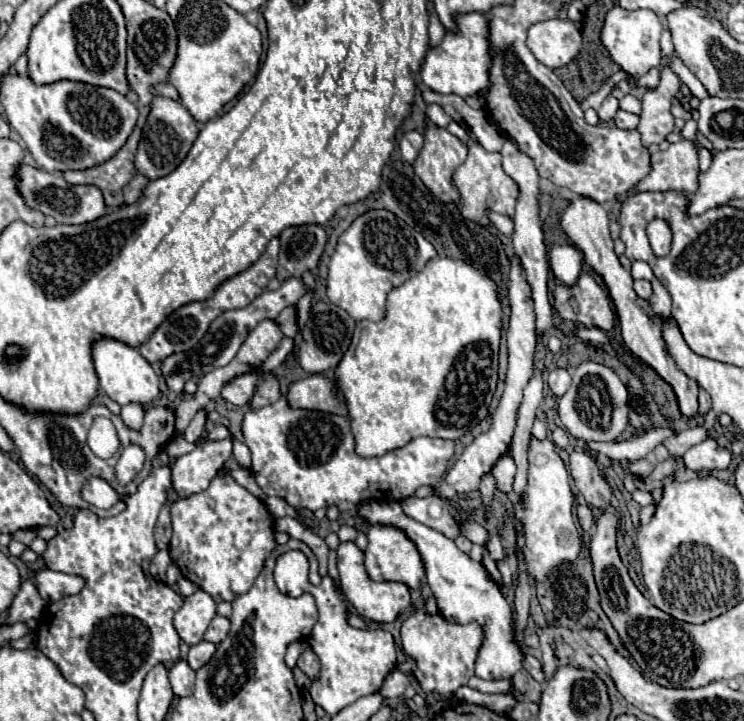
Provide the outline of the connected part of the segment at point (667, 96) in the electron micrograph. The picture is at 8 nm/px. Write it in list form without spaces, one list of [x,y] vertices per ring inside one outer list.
[[[664,66],[660,72],[660,84],[652,90],[646,90],[638,124],[644,146],[652,148],[660,144],[674,130],[674,116],[670,114],[670,108],[674,96],[680,92],[680,86],[682,80],[670,70],[670,66]]]

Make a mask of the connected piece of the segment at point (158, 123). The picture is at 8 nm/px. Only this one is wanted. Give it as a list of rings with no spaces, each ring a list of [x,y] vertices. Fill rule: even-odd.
[[[156,94],[152,98],[150,116],[148,116],[144,130],[146,132],[142,132],[142,140],[138,144],[134,166],[136,166],[138,174],[148,180],[164,178],[172,170],[176,170],[180,166],[180,162],[186,158],[186,154],[190,152],[190,148],[198,136],[196,120],[188,114],[188,110],[178,100],[172,100],[172,98],[160,96],[160,94]]]

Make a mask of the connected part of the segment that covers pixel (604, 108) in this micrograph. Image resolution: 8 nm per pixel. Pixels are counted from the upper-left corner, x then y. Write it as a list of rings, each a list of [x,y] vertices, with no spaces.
[[[608,96],[608,98],[602,102],[602,106],[598,108],[598,116],[600,116],[600,120],[604,120],[604,122],[612,120],[612,118],[616,116],[616,112],[618,112],[618,100],[616,100],[614,96]]]

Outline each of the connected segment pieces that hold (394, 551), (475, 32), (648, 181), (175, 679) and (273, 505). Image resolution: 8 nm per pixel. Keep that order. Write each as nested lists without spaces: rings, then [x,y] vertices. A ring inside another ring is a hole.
[[[372,526],[366,532],[368,536],[368,548],[364,552],[364,566],[370,576],[370,580],[376,582],[402,582],[410,588],[418,588],[420,580],[424,578],[424,564],[420,560],[420,554],[416,552],[416,546],[400,532],[398,528],[384,528],[384,526]]]
[[[478,12],[458,14],[454,16],[454,22],[456,28],[446,30],[438,46],[430,46],[420,68],[420,80],[438,94],[458,94],[466,98],[488,88],[488,64],[490,64],[488,26],[486,16]]]
[[[692,140],[670,144],[668,150],[652,150],[652,172],[636,190],[682,190],[694,194],[698,188],[698,146]]]
[[[178,660],[170,672],[170,684],[172,684],[172,690],[176,696],[190,696],[192,694],[192,688],[194,688],[194,670],[188,666],[186,660]]]
[[[268,498],[266,504],[268,504],[268,510],[272,512],[272,516],[276,516],[276,518],[280,518],[280,516],[294,516],[294,518],[298,518],[296,510],[294,510],[286,500],[280,500],[280,498]]]

